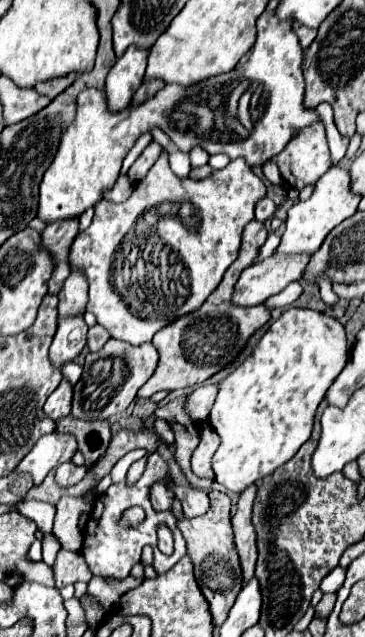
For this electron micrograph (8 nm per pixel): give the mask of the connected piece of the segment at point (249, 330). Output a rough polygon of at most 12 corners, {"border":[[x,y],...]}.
{"border":[[244,227],[242,249],[198,311],[154,335],[160,361],[138,391],[204,383],[270,319],[230,303],[240,271],[266,241]]}

